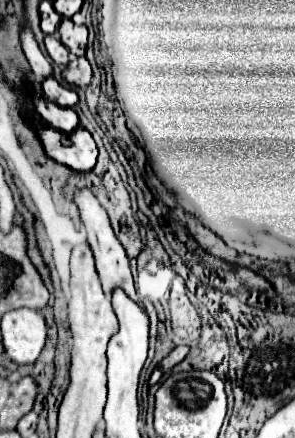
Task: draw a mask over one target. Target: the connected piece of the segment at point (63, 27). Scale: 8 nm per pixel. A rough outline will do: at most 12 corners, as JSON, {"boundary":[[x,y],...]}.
{"boundary":[[65,18],[58,32],[73,56],[85,54],[87,28]]}

